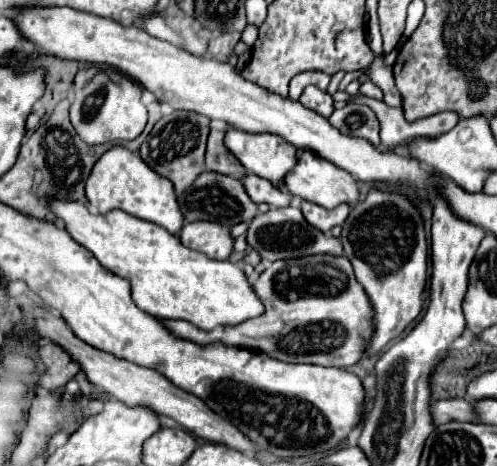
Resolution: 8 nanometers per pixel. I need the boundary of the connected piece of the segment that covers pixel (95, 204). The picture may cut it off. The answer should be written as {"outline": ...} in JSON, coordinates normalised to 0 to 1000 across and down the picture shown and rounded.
{"outline":[[[231,313],[215,322],[195,343],[195,352],[183,365],[171,408],[175,408],[183,451],[195,451],[199,459],[215,459],[223,451],[247,451],[272,468],[312,476],[328,485],[332,494],[340,494],[344,502],[360,502],[360,489],[368,489],[368,459],[360,451],[344,386],[308,369],[284,343],[280,330],[260,326],[247,313]]]}

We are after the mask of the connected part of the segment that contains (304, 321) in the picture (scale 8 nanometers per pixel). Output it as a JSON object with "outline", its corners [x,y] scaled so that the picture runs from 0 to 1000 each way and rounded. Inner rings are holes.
{"outline":[[[610,549],[549,562],[513,601],[509,622],[533,652],[533,674],[497,687],[493,695],[457,704],[441,700],[433,708],[400,708],[368,687],[332,687],[328,695],[360,725],[400,738],[445,730],[453,738],[533,755],[565,777],[642,781],[638,764],[650,751],[662,751],[662,760],[674,755],[674,768],[658,785],[698,790],[738,764],[738,730],[751,717],[751,661],[738,627],[714,601],[710,571],[694,549]],[[646,691],[666,691],[670,700],[638,700]]]}

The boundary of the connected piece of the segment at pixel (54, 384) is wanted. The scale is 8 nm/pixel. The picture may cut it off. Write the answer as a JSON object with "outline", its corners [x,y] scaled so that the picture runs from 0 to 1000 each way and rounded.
{"outline":[[[87,730],[78,742],[78,768],[95,785],[95,798],[78,811],[78,828],[95,837],[115,837],[131,828],[163,790],[103,730]]]}

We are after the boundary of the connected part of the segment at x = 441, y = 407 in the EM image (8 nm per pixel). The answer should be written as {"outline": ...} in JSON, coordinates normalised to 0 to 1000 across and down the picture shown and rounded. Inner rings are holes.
{"outline":[[[903,854],[867,867],[867,897],[875,914],[920,901],[920,906],[956,906],[956,884],[944,858],[932,854]]]}

